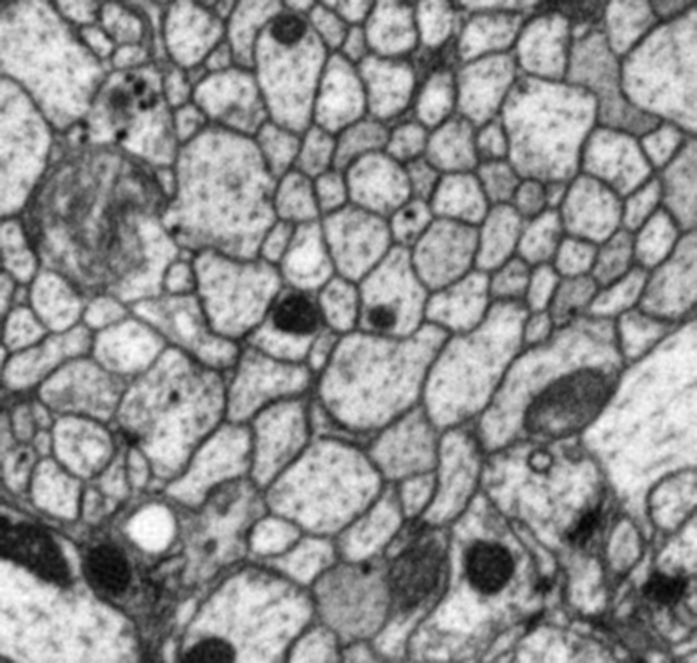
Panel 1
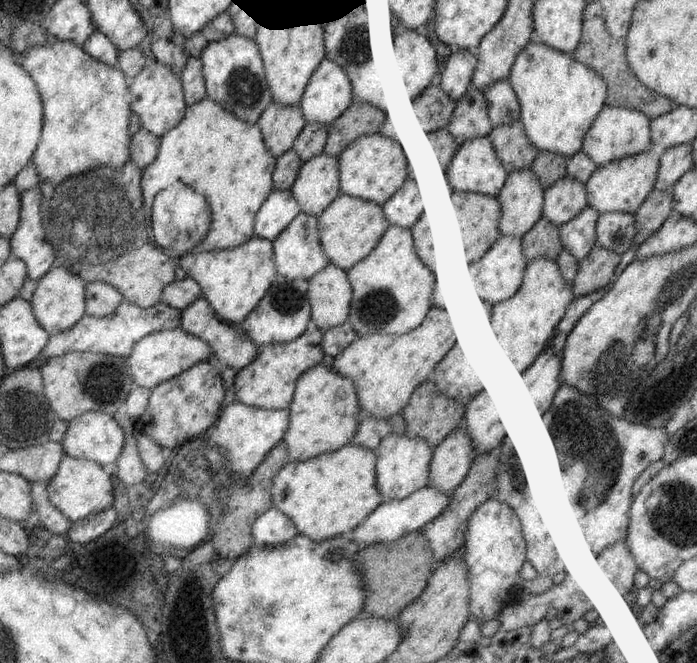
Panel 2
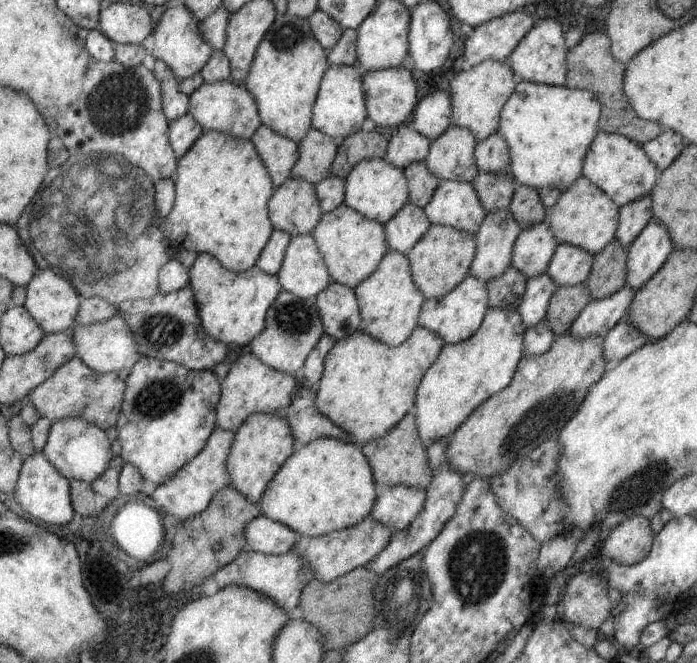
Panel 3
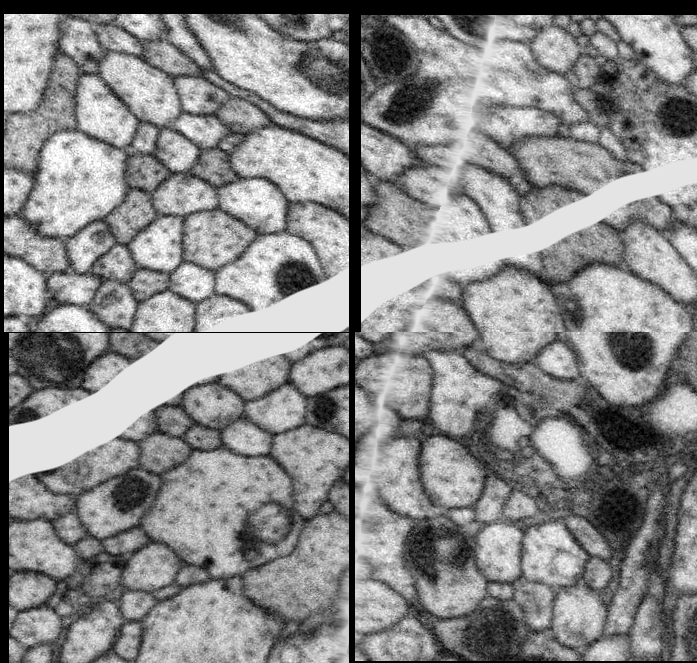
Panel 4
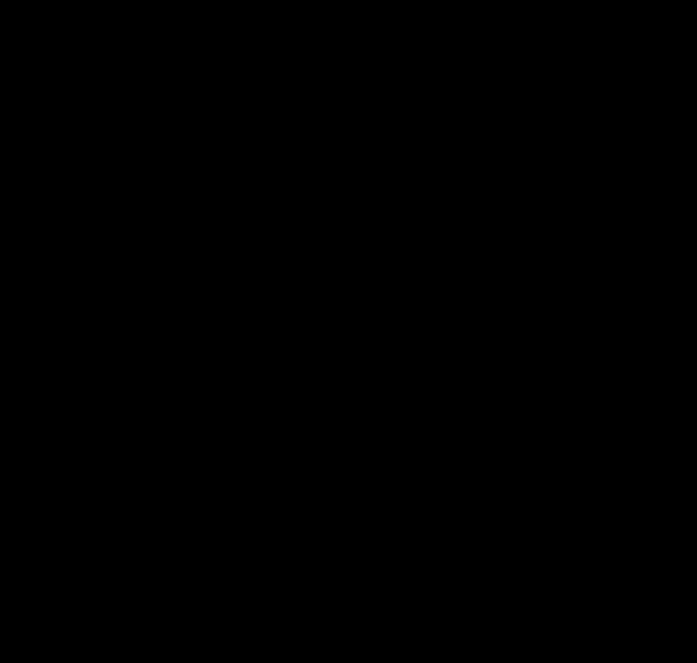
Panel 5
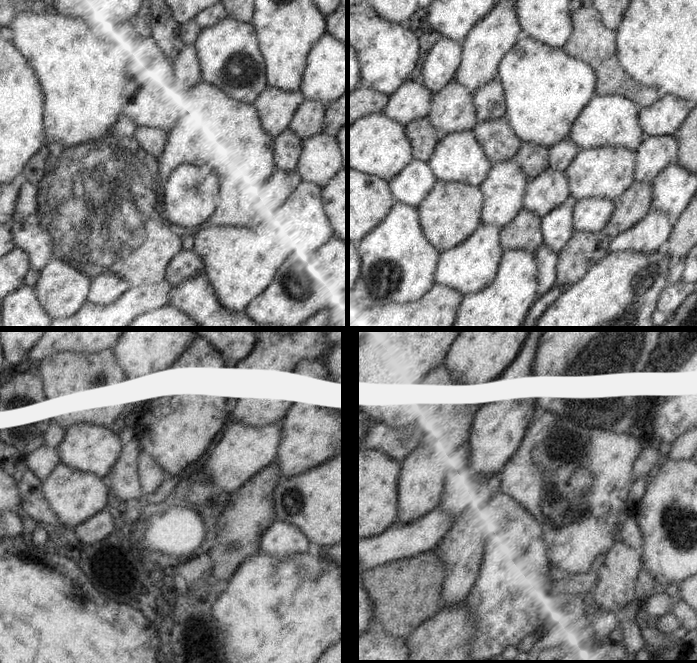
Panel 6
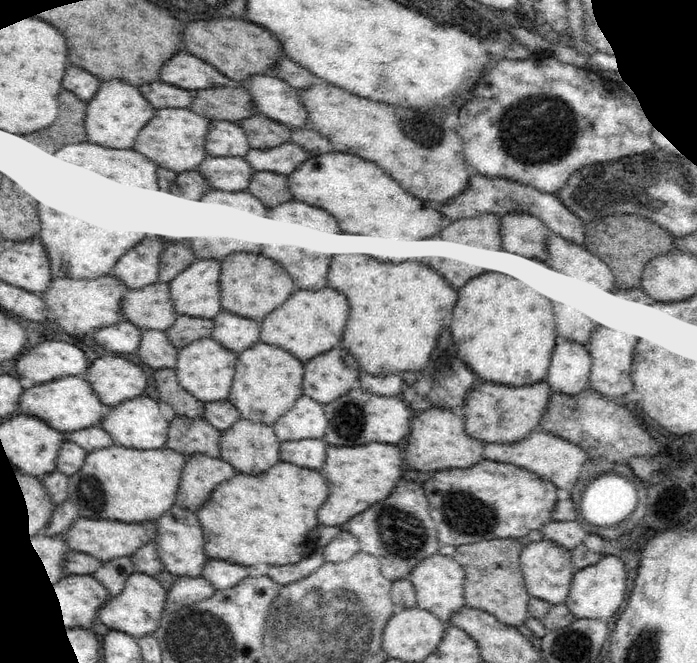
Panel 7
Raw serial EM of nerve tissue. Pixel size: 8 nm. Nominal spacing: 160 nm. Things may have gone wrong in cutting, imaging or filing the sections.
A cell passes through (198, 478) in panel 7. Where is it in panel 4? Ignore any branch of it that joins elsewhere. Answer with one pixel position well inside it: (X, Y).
(160, 452)

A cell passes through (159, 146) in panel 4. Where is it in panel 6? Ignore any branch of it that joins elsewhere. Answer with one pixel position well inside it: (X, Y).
(548, 190)

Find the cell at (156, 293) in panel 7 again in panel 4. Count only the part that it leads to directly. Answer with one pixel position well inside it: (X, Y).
(116, 264)

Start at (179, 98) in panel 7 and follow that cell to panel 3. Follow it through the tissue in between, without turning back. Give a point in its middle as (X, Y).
(632, 217)

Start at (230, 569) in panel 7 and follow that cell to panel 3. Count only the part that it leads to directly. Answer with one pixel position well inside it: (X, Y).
(183, 131)

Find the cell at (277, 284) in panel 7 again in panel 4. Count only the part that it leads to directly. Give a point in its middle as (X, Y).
(212, 238)

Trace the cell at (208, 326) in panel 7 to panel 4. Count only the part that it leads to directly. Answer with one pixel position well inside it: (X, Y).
(143, 284)

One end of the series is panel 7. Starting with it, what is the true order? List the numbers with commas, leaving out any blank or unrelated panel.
7, 3, 1, 6, 2, 4

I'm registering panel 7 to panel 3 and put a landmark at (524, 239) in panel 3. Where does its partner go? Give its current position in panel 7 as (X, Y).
(208, 183)

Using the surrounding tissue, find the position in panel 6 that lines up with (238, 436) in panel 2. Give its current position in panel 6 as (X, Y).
(248, 446)

